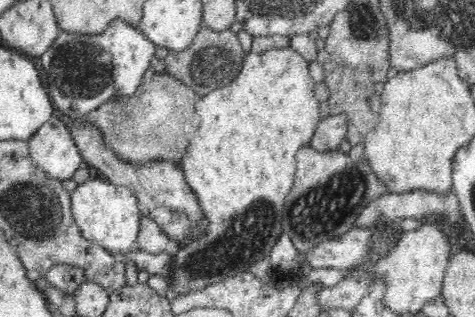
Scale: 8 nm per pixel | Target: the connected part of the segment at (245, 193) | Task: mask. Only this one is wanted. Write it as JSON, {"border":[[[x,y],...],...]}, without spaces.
{"border":[[[290,45],[243,52],[241,64],[234,75],[207,94],[199,96],[197,114],[201,117],[201,126],[198,126],[197,134],[193,135],[181,167],[212,225],[205,240],[184,249],[176,249],[176,280],[171,286],[175,291],[181,293],[199,289],[243,271],[249,264],[269,255],[276,244],[282,233],[284,202],[294,180],[296,150],[309,144],[321,120],[319,101],[313,94],[316,83],[309,74],[309,64]]]}

